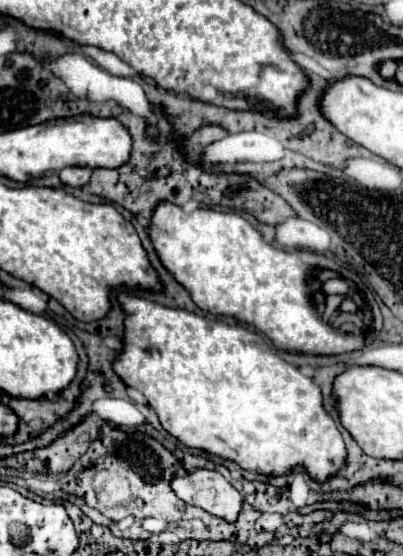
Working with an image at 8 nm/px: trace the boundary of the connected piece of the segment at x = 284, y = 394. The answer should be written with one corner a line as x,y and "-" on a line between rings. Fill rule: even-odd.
120,292
118,300
126,312
126,322
124,350
114,360
114,372
126,386
138,388
150,400
164,430
184,446
216,454
240,464
244,470
266,476
284,476
302,466
320,484
344,468
348,452
334,418
324,410
320,386
288,364
256,330
206,320
194,312
166,308
128,292

